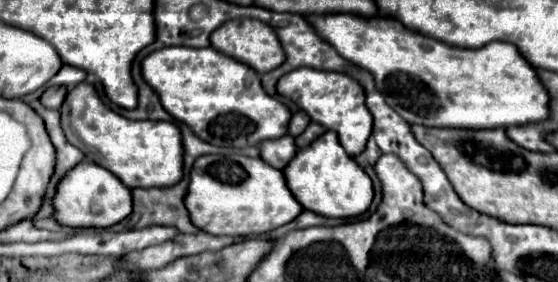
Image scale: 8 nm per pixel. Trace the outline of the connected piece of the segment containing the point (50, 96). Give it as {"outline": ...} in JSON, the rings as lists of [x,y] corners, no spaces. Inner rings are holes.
{"outline":[[[48,87],[42,97],[40,97],[40,103],[48,109],[60,109],[64,97],[68,93],[68,87]]]}

